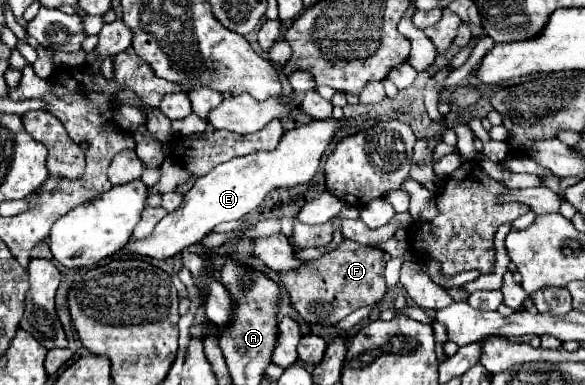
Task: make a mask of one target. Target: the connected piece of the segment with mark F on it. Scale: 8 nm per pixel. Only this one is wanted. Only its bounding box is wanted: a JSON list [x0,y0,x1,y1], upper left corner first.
[280,240,386,326]

